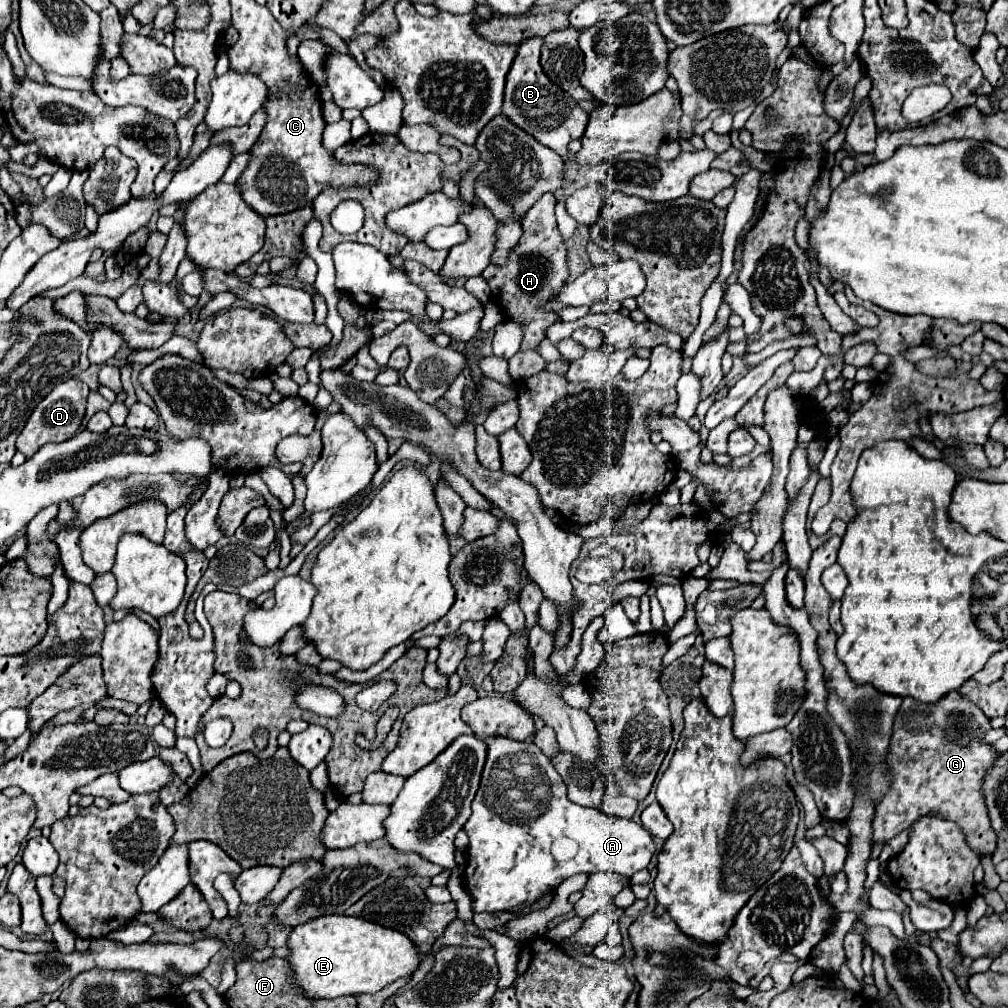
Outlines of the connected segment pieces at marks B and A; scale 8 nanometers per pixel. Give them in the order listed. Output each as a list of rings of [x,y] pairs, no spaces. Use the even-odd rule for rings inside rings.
[[[529,37],[517,45],[517,55],[511,63],[505,81],[505,103],[503,115],[507,115],[517,127],[523,127],[529,135],[533,135],[539,143],[557,151],[563,161],[569,159],[569,143],[573,139],[581,139],[589,121],[589,115],[577,105],[577,101],[559,89],[551,79],[543,73],[539,65],[543,47],[543,37]]]
[[[493,735],[485,743],[485,769],[473,799],[473,813],[463,827],[471,839],[467,849],[465,885],[471,895],[473,913],[513,911],[519,903],[533,905],[545,891],[553,891],[563,879],[577,873],[611,871],[631,877],[647,867],[655,851],[649,831],[631,819],[611,817],[601,809],[589,809],[569,801],[567,785],[551,765],[551,759],[545,757],[535,743],[515,741],[503,735]]]

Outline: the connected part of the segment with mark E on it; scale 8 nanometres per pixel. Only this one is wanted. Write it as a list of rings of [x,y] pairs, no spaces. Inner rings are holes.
[[[323,915],[301,923],[289,935],[289,949],[297,985],[303,989],[303,995],[315,999],[377,993],[419,969],[419,949],[405,933],[363,917]]]

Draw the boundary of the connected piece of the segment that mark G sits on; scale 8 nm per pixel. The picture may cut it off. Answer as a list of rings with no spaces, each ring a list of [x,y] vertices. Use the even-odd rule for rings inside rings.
[[[949,691],[937,703],[917,703],[913,697],[905,697],[895,717],[887,757],[895,779],[871,821],[873,845],[887,843],[921,815],[935,815],[955,821],[975,853],[991,855],[997,847],[997,835],[989,821],[983,781],[1003,753],[983,743],[987,731],[991,731],[991,719],[959,691]]]

